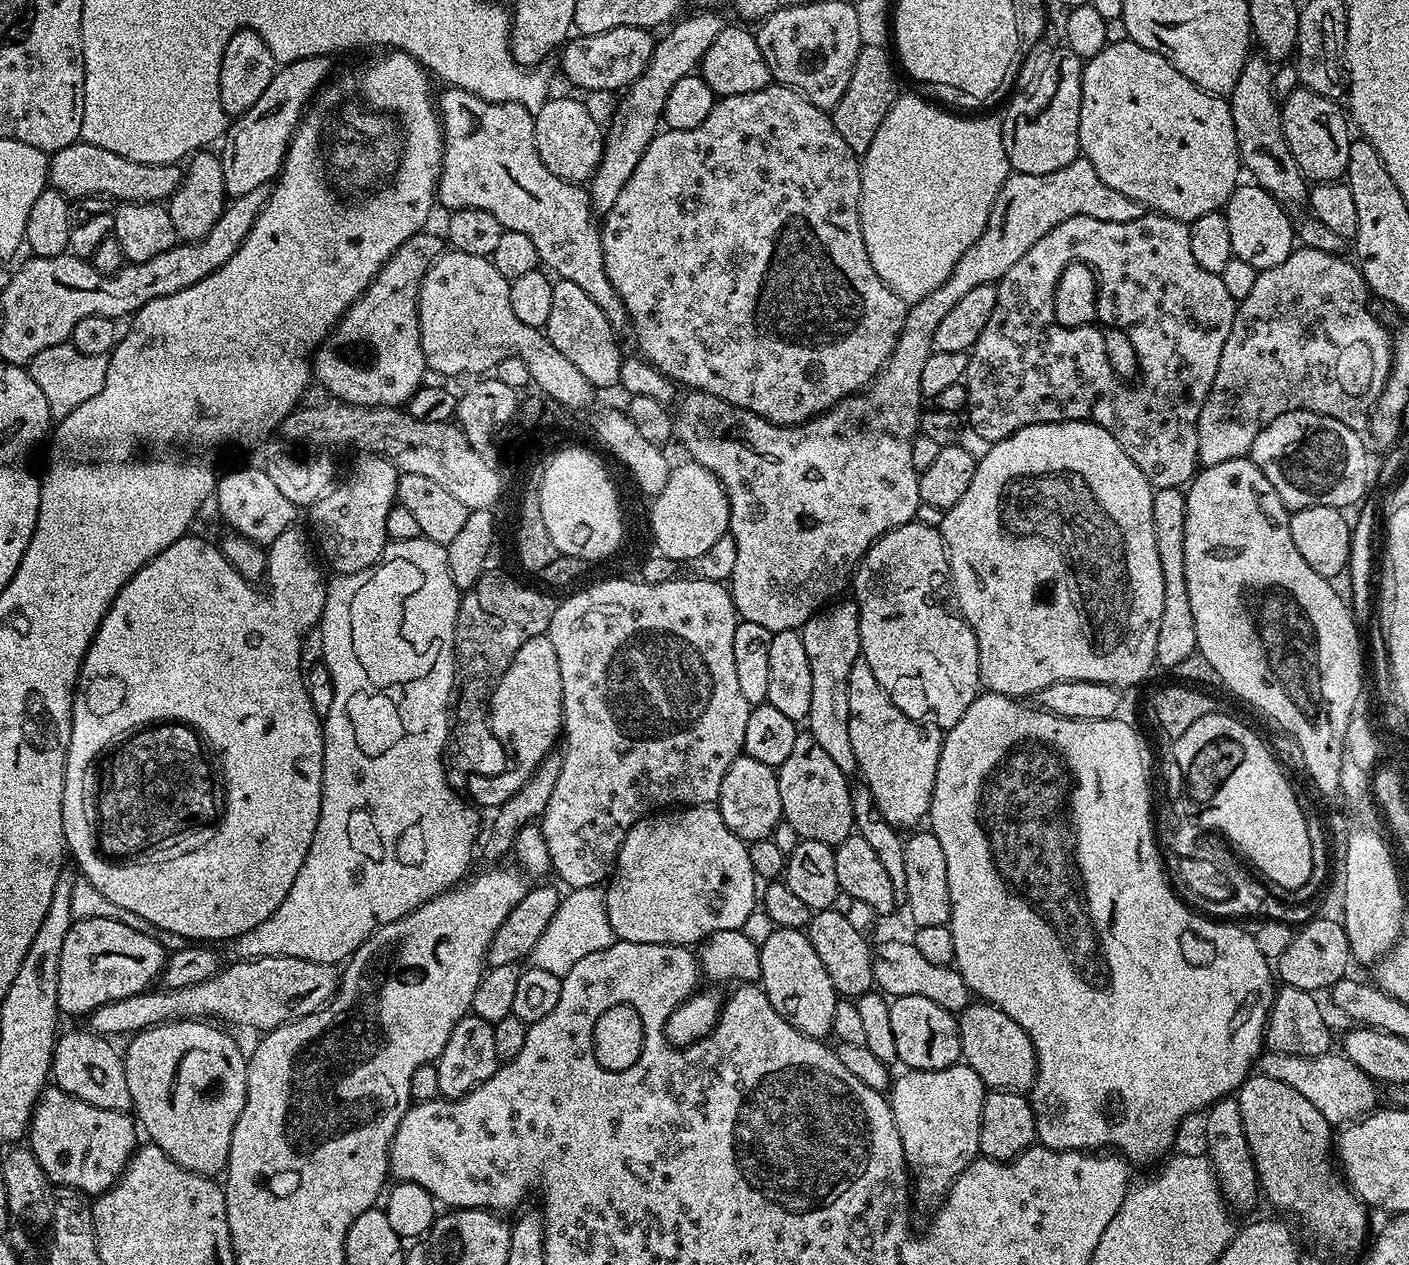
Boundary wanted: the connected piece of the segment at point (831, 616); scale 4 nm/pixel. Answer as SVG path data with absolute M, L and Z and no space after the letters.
M855 601L833 603L823 607L810 617L800 629L806 658L810 661L811 696L806 730L818 746L826 751L844 776L852 778L859 768L850 743L850 704L847 697L847 683L850 668L860 658L861 634L860 615Z

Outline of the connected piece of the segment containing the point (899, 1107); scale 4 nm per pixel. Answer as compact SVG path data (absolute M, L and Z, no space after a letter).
M963 1062L951 1064L942 1070L917 1072L908 1070L891 1081L890 1103L894 1114L894 1126L898 1126L898 1138L902 1138L904 1160L908 1164L908 1171L914 1181L914 1200L929 1210L935 1209L940 1201L947 1196L953 1182L970 1166L973 1160L980 1156L980 1115L986 1089L984 1083L974 1074L974 1070Z

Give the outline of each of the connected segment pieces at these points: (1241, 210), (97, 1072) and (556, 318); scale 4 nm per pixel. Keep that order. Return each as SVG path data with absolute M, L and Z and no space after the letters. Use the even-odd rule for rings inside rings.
M1255 182L1237 184L1222 211L1226 226L1230 226L1230 246L1235 259L1250 262L1250 266L1263 270L1286 262L1286 258L1290 258L1297 247L1293 217L1284 213L1287 212L1285 205L1277 202L1266 189Z
M85 1030L85 1032L68 1032L59 1037L56 1048L52 1051L51 1079L55 1087L61 1088L67 1096L73 1096L76 1100L86 1102L90 1106L98 1106L102 1110L114 1110L115 1112L128 1112L132 1106L130 1098L130 1086L126 1086L126 1070L124 1069L124 1057L121 1049L115 1048L109 1037L102 1036L98 1032Z
M557 279L553 283L552 289L554 290L554 306L550 321L550 335L554 347L586 377L586 382L590 382L593 389L612 387L615 389L620 383L620 361L622 359L620 344L616 341L617 329L613 328L606 318L606 314L602 314L602 310L598 310L598 302L594 302L594 298L590 298L590 294L586 294L578 286L574 286L574 282Z

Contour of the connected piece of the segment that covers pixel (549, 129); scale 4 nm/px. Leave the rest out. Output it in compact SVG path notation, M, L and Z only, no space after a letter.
M553 95L534 115L534 142L546 170L571 184L583 185L591 180L604 153L605 134L602 124L600 128L599 122L592 117L591 110L572 96Z

